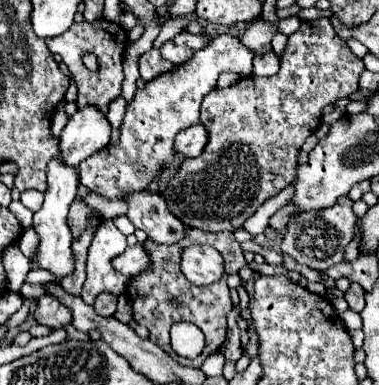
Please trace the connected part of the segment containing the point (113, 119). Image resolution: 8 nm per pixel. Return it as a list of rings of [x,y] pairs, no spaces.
[[[120,97],[118,101],[112,101],[110,105],[110,111],[108,111],[108,121],[112,123],[112,137],[110,141],[114,143],[114,139],[118,139],[118,127],[122,127],[122,115],[124,115],[124,109],[126,109],[126,101]]]

